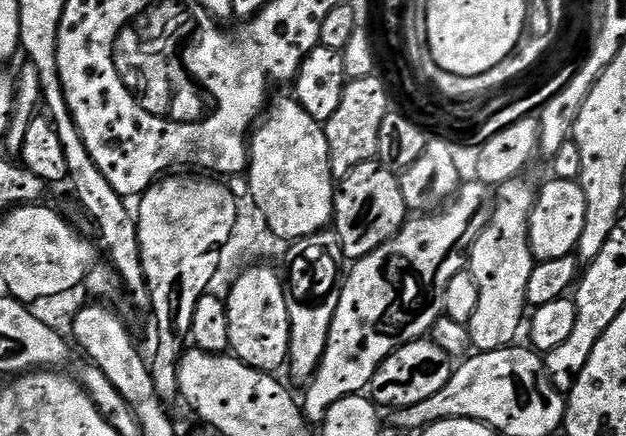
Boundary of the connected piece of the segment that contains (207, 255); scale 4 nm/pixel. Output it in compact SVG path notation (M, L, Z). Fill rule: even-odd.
M177 174L154 181L152 187L141 194L137 202L139 208L135 210L140 254L157 336L155 352L149 360L150 372L156 396L166 406L172 406L180 399L178 366L190 341L195 306L199 298L206 295L211 277L215 276L221 250L235 225L238 199L222 181L205 176L197 179L173 175Z

